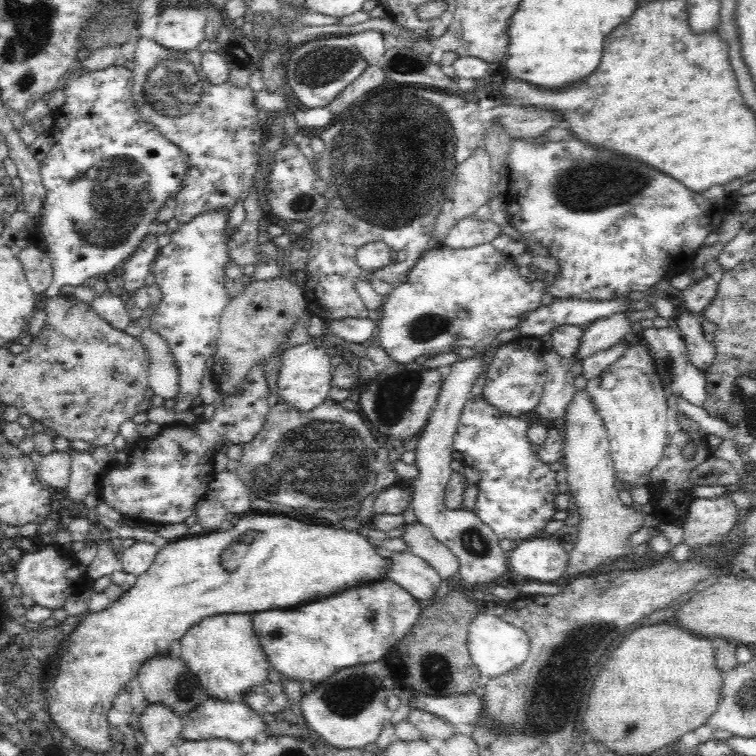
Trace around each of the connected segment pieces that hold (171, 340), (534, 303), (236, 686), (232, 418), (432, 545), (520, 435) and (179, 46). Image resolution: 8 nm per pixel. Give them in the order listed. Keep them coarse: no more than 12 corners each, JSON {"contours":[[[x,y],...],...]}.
{"contours":[[[228,210],[200,212],[154,258],[149,329],[200,395],[231,299]],[[492,243],[424,251],[384,297],[394,363],[484,350],[541,307]],[[248,614],[212,616],[181,638],[205,696],[240,701],[268,681]],[[263,366],[190,425],[140,435],[103,469],[122,520],[182,524],[209,493],[218,442],[242,446],[270,407]],[[418,521],[402,525],[408,551],[442,580],[458,572],[458,559]],[[468,401],[452,458],[480,472],[474,514],[499,540],[545,536],[556,472],[530,417]],[[205,8],[160,11],[156,43],[186,54],[204,41]]]}

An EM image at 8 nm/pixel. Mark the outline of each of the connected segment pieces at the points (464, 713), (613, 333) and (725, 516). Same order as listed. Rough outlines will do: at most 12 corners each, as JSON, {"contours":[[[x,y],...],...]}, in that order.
{"contours":[[[473,691],[428,696],[412,708],[456,724],[476,724],[482,699]],[[625,313],[589,323],[570,362],[582,362],[625,338]],[[730,495],[692,499],[682,520],[684,541],[691,550],[717,547],[743,514]]]}

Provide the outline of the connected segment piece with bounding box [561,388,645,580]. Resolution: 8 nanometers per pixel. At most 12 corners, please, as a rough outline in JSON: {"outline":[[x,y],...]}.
{"outline":[[566,406],[562,457],[578,531],[562,580],[632,553],[599,410]]}

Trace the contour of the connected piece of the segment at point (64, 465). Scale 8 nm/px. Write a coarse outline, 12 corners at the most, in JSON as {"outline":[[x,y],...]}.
{"outline":[[67,452],[42,457],[37,471],[45,485],[65,489],[71,474]]}

